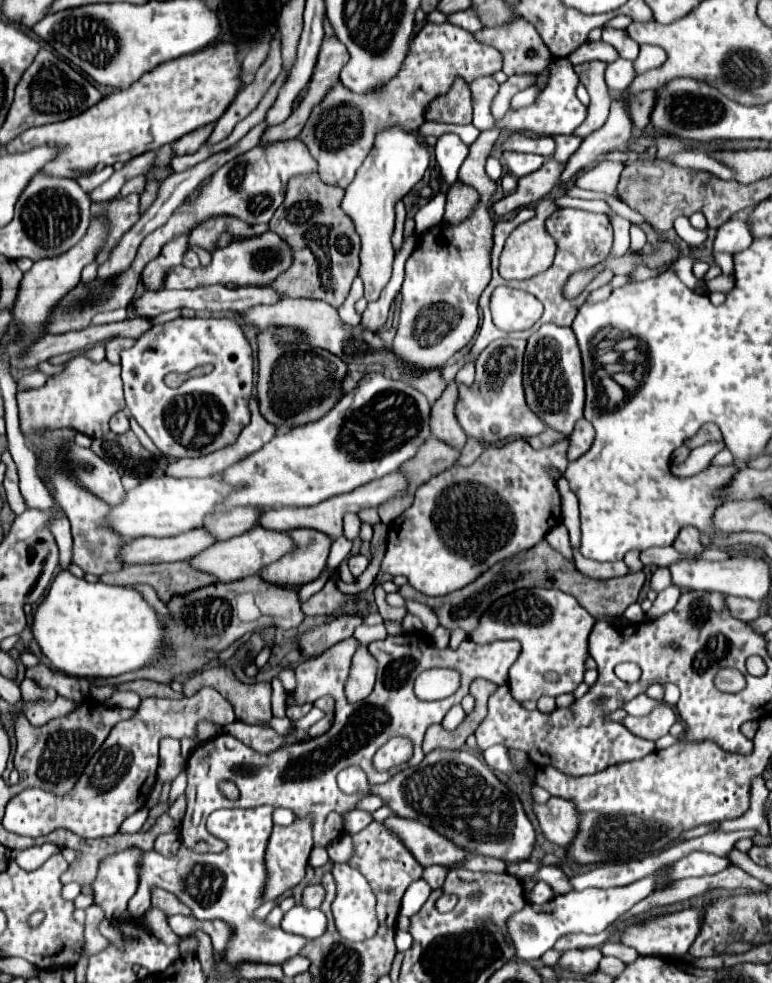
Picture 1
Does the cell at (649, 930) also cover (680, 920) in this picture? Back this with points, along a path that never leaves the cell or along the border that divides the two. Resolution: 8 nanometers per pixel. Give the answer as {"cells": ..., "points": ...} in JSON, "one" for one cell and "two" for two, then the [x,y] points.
{"cells":"one","points":[[650,928]]}

